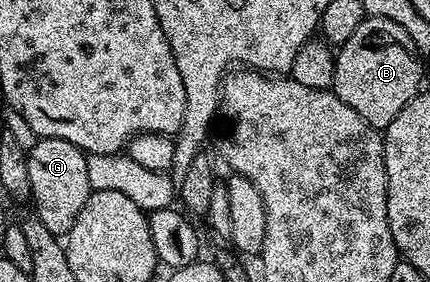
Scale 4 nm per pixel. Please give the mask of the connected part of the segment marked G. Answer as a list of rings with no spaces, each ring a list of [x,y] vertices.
[[[39,138],[36,143],[35,147],[30,147],[26,151],[29,188],[31,189],[29,202],[30,205],[35,205],[34,217],[39,218],[41,224],[45,224],[45,228],[49,228],[49,232],[53,232],[57,236],[66,236],[73,228],[73,220],[77,220],[81,208],[85,208],[85,200],[89,200],[89,196],[93,193],[91,172],[87,169],[87,155],[82,150],[78,150],[73,144],[69,144],[69,140]]]

